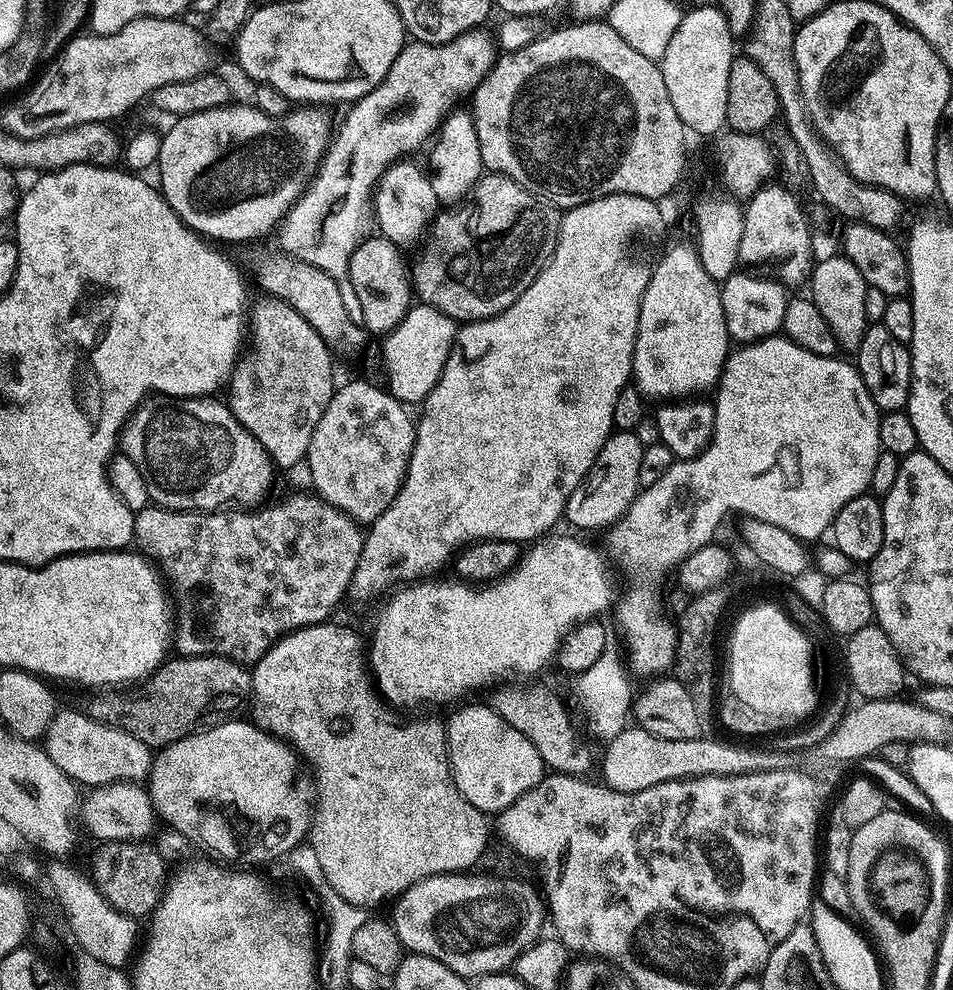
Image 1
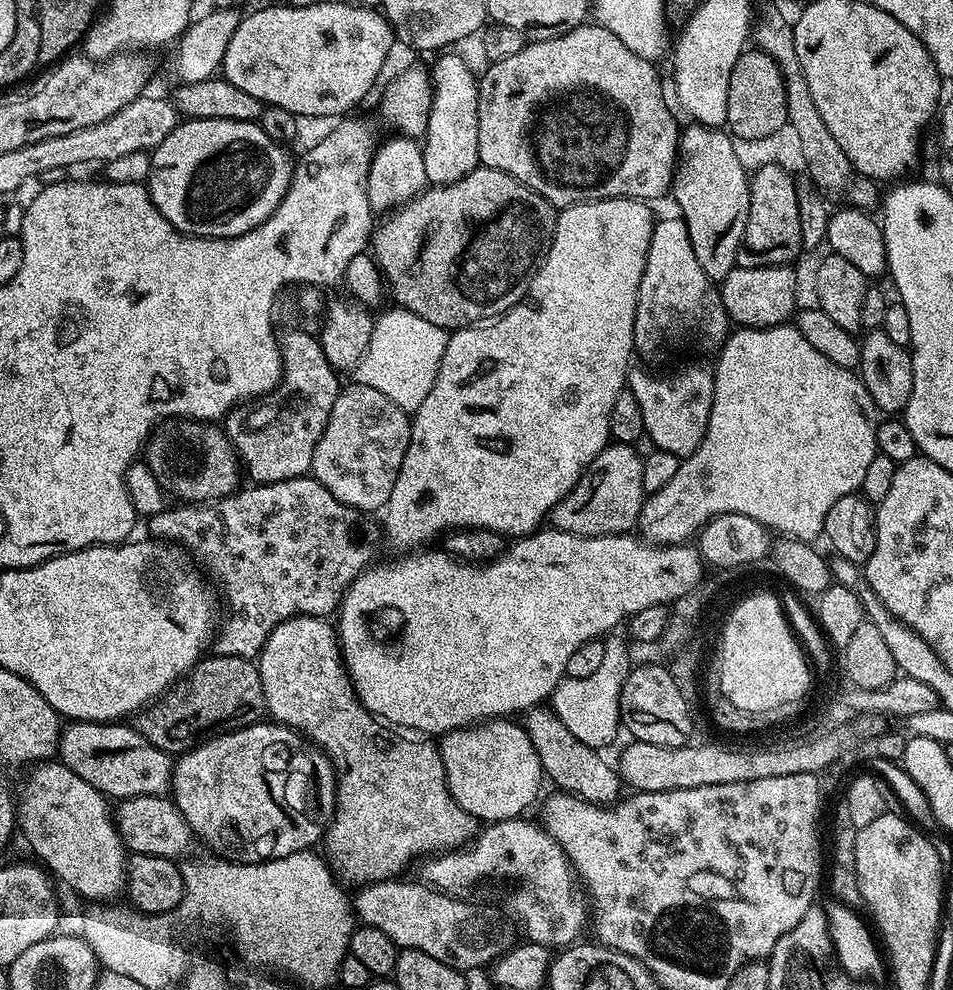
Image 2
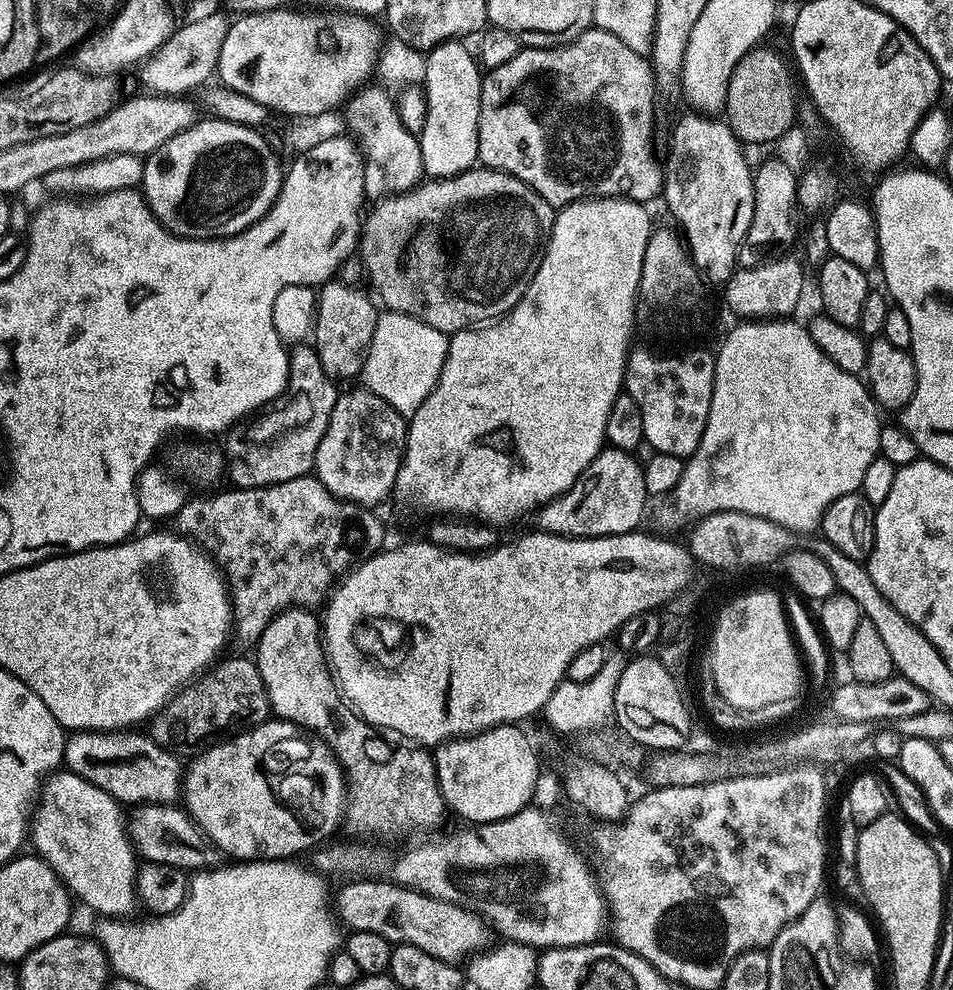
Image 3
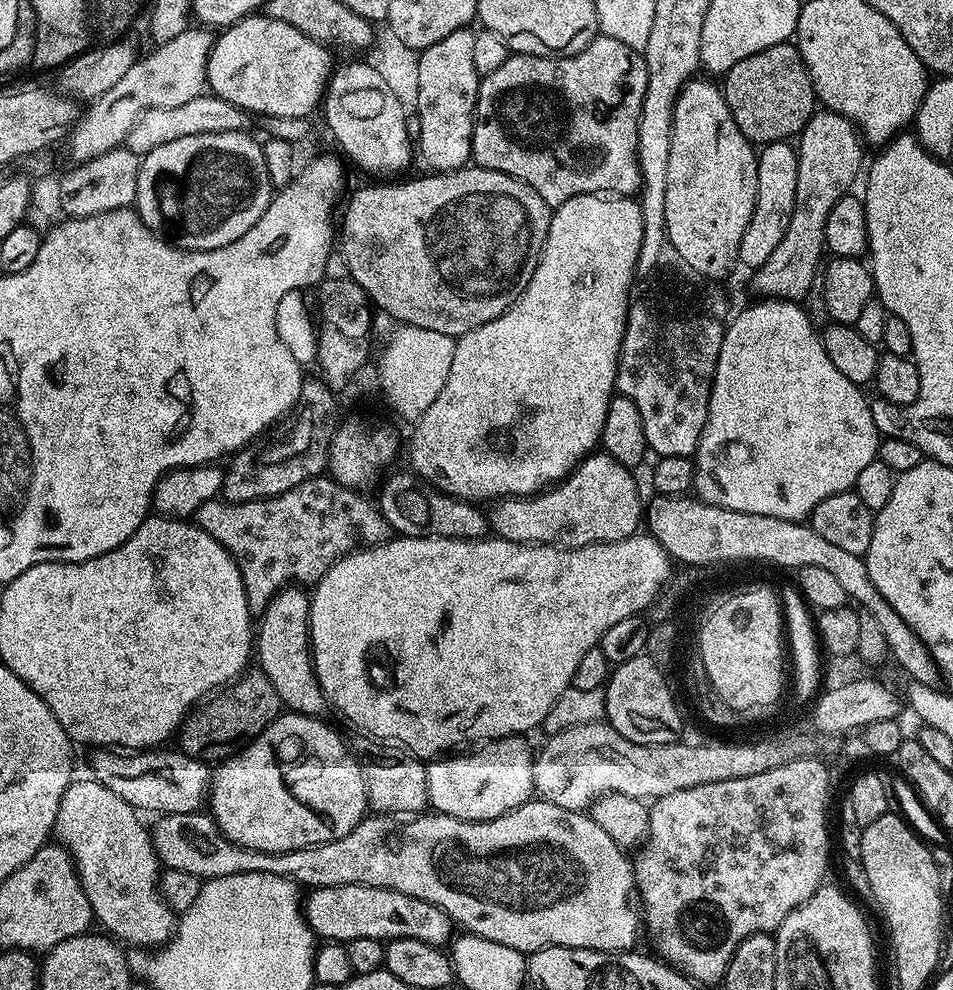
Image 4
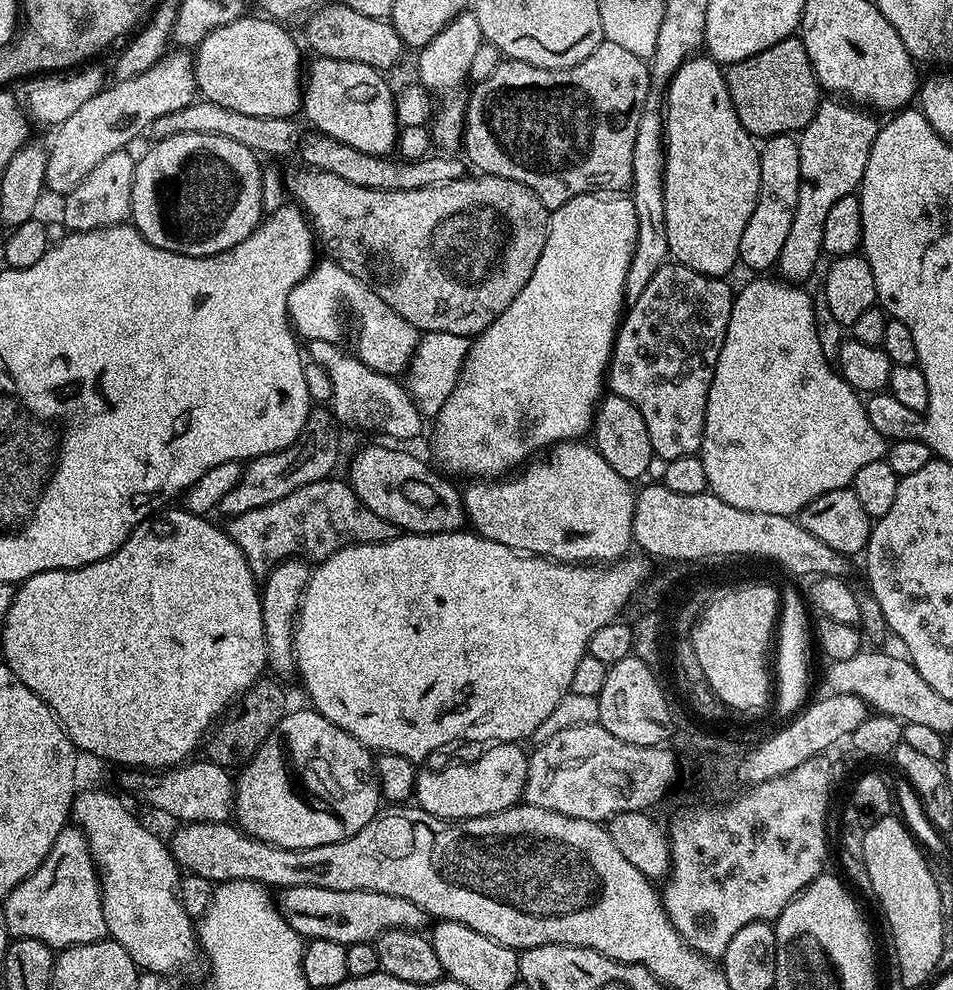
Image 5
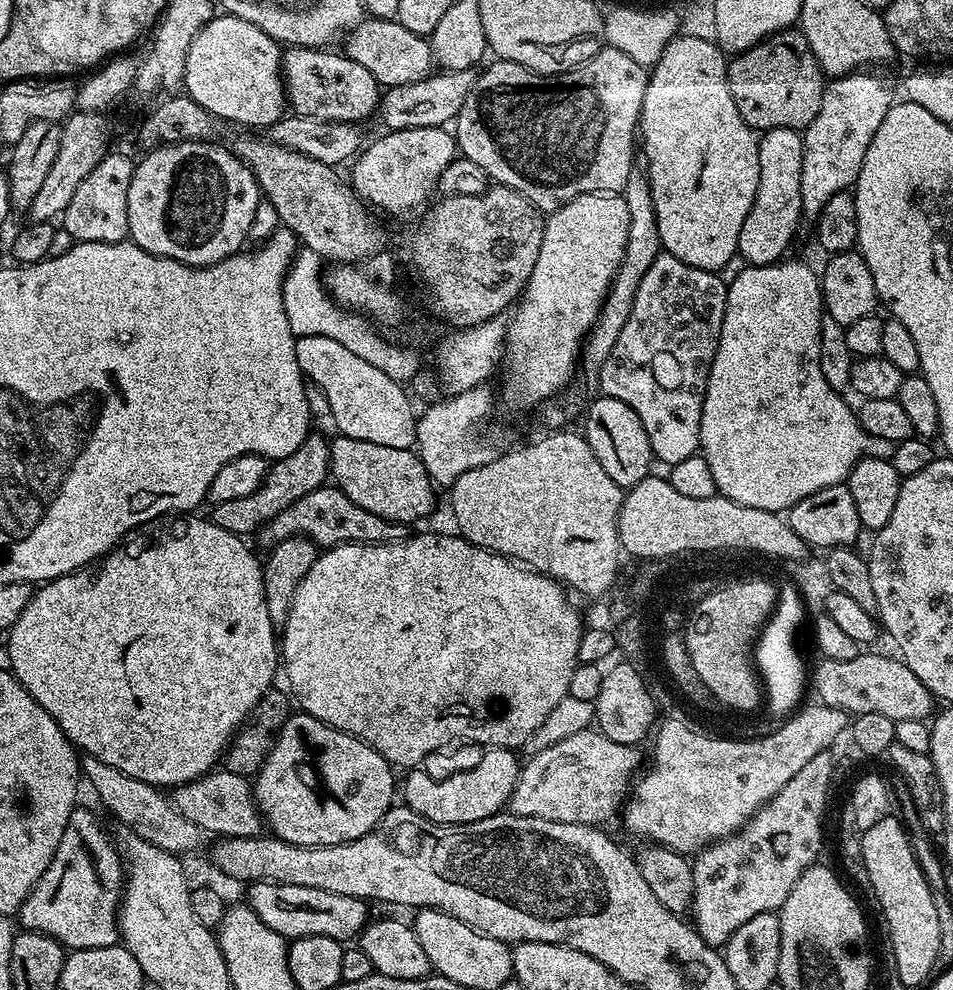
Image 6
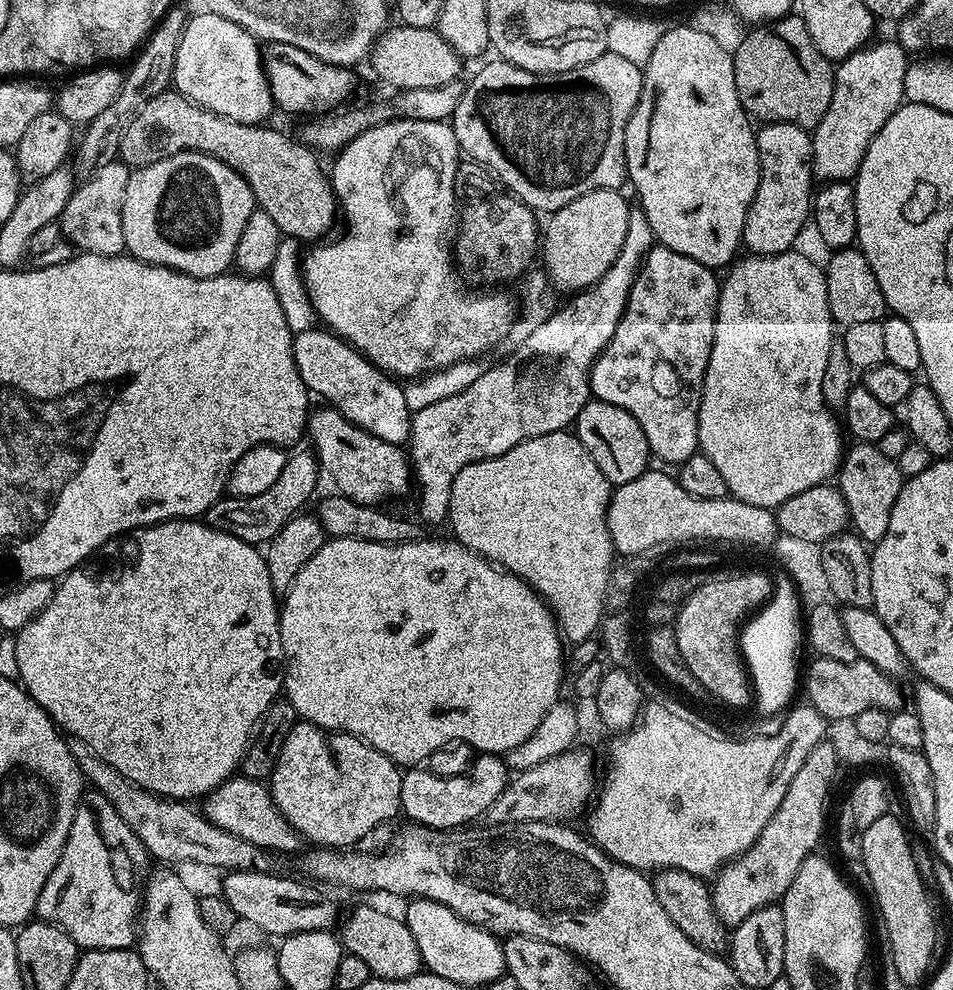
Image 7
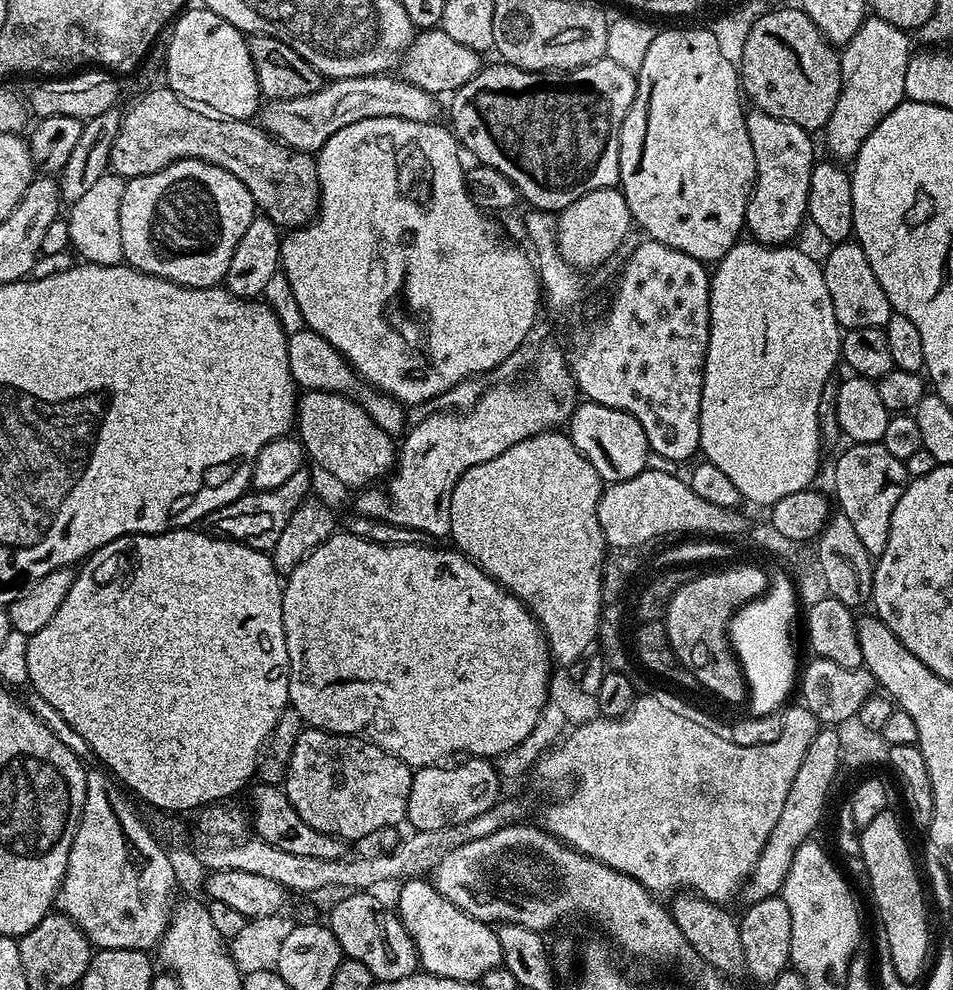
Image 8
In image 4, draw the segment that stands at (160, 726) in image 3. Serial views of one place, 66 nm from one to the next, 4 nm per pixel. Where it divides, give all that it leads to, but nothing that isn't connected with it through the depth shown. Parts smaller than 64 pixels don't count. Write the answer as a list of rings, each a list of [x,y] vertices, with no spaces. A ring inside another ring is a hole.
[[[245,671],[231,686],[205,699],[185,716],[178,729],[179,751],[201,762],[226,760],[235,756],[249,740],[262,734],[262,730],[266,730],[266,726],[270,726],[270,722],[274,722],[281,712],[282,705],[278,690],[274,690],[274,682],[270,682],[262,671]]]

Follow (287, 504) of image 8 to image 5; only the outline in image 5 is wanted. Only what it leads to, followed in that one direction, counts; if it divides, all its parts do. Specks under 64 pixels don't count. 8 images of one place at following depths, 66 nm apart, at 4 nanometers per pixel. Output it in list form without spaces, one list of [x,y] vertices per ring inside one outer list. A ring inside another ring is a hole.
[[[313,407],[302,434],[289,448],[247,461],[246,467],[241,471],[238,486],[234,486],[234,490],[222,498],[219,515],[231,518],[246,514],[248,510],[258,510],[258,506],[270,506],[270,502],[278,502],[278,498],[286,498],[286,494],[294,494],[294,490],[310,482],[329,479],[335,473],[332,471],[340,456],[340,440],[336,437],[335,427],[337,428],[334,417],[327,407]]]

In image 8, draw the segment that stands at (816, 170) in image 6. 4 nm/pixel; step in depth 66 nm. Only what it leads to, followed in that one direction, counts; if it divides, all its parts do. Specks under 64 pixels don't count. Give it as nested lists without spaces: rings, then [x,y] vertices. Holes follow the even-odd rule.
[[[869,15],[860,23],[854,38],[843,45],[840,52],[842,90],[838,94],[838,106],[834,106],[834,114],[830,114],[822,129],[824,140],[829,150],[837,156],[833,156],[837,161],[848,162],[856,157],[874,126],[878,126],[878,122],[882,122],[890,110],[904,103],[906,66],[914,55],[913,49],[908,49],[908,36],[905,29]]]

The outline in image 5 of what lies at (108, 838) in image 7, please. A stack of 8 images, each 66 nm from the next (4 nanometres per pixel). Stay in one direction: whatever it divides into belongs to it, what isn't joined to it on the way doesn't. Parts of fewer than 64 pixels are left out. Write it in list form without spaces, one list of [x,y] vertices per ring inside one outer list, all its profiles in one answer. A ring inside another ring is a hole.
[[[66,826],[58,834],[54,846],[50,846],[50,854],[10,894],[3,897],[2,914],[6,918],[9,937],[21,940],[34,938],[42,942],[47,948],[63,950],[72,948],[75,944],[93,944],[108,936],[106,918],[102,914],[102,898],[100,897],[100,877],[96,871],[96,863],[92,860],[92,852],[88,848],[88,839],[75,826]]]

